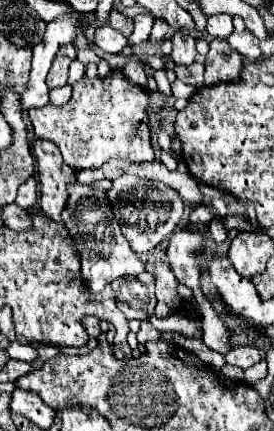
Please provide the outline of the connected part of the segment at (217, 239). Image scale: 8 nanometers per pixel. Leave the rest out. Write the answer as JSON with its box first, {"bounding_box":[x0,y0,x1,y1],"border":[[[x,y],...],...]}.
{"bounding_box":[209,221,227,245],"border":[[[211,221],[209,225],[209,237],[215,245],[221,245],[227,239],[227,229],[219,221]]]}

